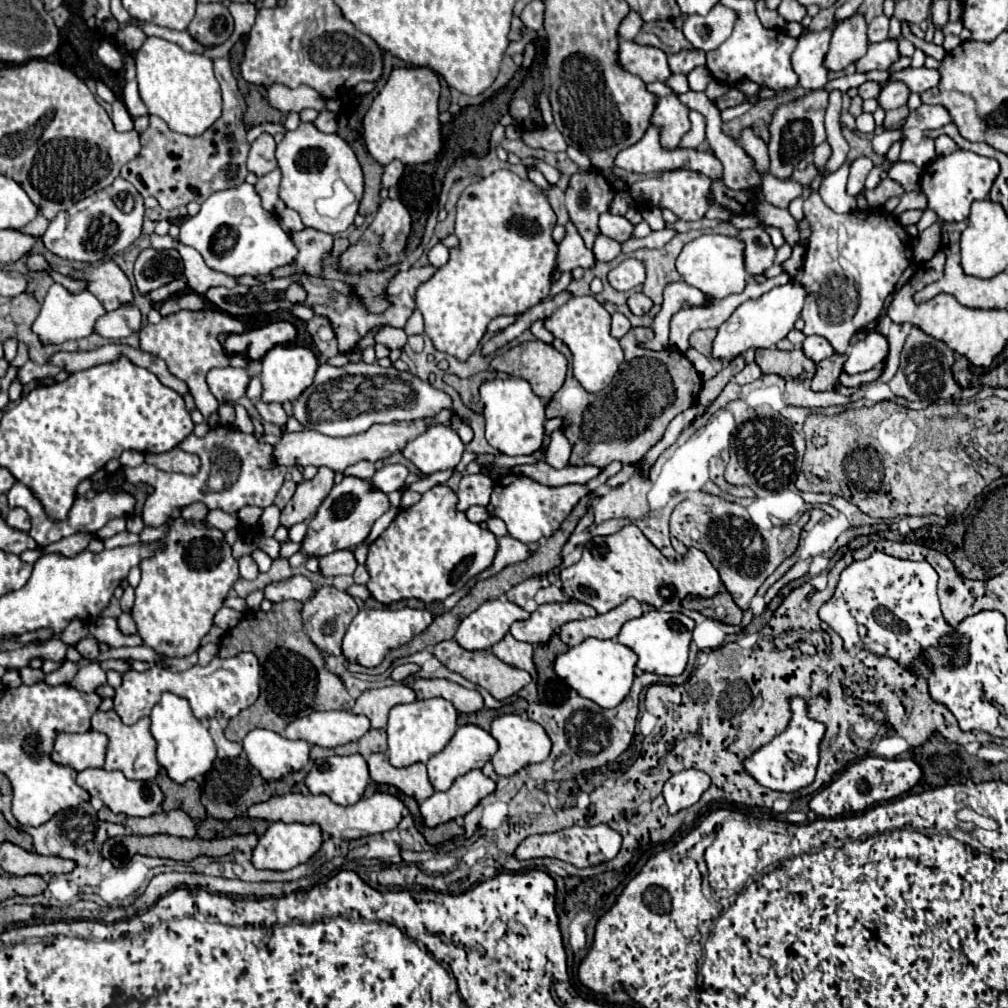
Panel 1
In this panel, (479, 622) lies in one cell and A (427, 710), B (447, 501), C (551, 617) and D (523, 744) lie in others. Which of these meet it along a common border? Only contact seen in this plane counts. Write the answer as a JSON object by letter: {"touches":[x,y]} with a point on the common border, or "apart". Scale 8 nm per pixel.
{"A":"apart","B":"apart","C":{"touches":[519,620]},"D":"apart"}

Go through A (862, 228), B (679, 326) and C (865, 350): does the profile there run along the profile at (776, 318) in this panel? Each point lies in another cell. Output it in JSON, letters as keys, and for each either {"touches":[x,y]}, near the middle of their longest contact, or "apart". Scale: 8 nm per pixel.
{"A":{"touches":[805,294]},"B":{"touches":[751,299]},"C":"apart"}

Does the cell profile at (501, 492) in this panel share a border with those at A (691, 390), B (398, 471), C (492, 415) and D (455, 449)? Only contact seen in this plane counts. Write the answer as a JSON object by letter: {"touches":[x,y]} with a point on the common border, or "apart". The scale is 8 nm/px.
{"A":{"touches":[613,461]},"B":"apart","C":"apart","D":"apart"}

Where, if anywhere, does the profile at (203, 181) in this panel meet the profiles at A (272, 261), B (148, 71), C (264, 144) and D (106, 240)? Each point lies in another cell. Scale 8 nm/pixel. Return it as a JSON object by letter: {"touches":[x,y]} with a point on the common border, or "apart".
{"A":{"touches":[222,190]},"B":{"touches":[212,124]},"C":{"touches":[246,159]},"D":{"touches":[132,184]}}

